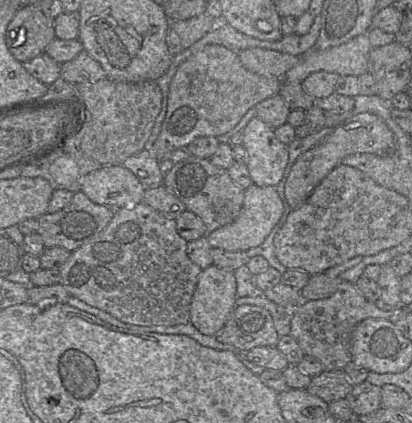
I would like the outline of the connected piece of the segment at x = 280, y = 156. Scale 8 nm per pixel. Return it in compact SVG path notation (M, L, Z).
M256 115L242 132L246 165L253 184L276 187L288 163L287 145L280 142L274 129Z

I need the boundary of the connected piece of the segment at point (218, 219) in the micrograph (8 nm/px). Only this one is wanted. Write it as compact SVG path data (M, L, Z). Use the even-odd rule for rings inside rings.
M194 155L166 171L163 185L179 198L186 210L193 212L203 221L207 233L233 222L244 203L245 189L230 178L226 169L217 167L210 159Z

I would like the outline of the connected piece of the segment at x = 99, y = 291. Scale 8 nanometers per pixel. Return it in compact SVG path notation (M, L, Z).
M144 202L113 210L113 217L105 229L71 252L69 259L58 269L59 283L72 297L103 310L124 323L140 326L189 323L190 305L202 269L187 255L188 242L178 234L176 221Z

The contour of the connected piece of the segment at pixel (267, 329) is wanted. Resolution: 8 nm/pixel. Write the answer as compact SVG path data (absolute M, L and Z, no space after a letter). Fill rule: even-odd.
M255 305L235 306L215 337L244 352L254 347L274 347L280 338L271 314Z

